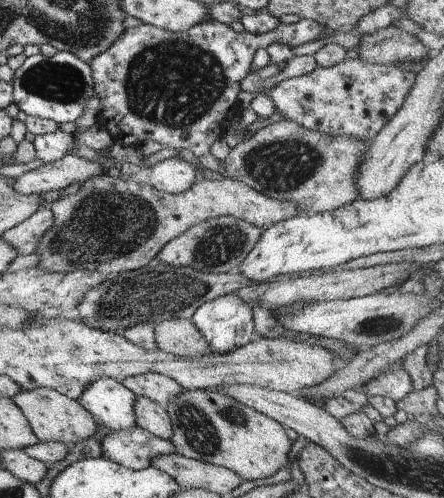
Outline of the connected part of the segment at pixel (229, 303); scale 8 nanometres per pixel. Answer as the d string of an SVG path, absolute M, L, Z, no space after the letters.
M236 294L220 296L198 307L192 316L192 324L210 346L212 355L228 354L248 345L255 337L253 310Z

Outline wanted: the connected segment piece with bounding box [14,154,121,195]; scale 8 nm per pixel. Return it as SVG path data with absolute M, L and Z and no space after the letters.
M70 154L14 178L14 190L26 195L41 195L65 189L76 182L84 183L84 180L96 178L102 174L120 177L119 169L120 167L115 167L104 170L104 166L98 162L90 162Z

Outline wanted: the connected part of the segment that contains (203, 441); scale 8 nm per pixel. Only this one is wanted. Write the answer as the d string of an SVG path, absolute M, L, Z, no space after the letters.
M215 388L183 390L168 402L165 410L170 416L172 424L170 442L176 448L174 453L180 456L228 468L228 470L236 472L244 482L270 478L282 466L288 464L288 452L290 452L293 442L286 435L286 430L272 418L236 402L234 398L220 394Z

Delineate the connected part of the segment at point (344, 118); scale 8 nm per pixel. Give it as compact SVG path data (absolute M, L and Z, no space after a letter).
M344 58L334 66L317 66L309 74L282 80L270 90L270 98L284 120L302 128L326 136L348 136L370 142L402 108L416 78L417 73L402 70L398 64Z

